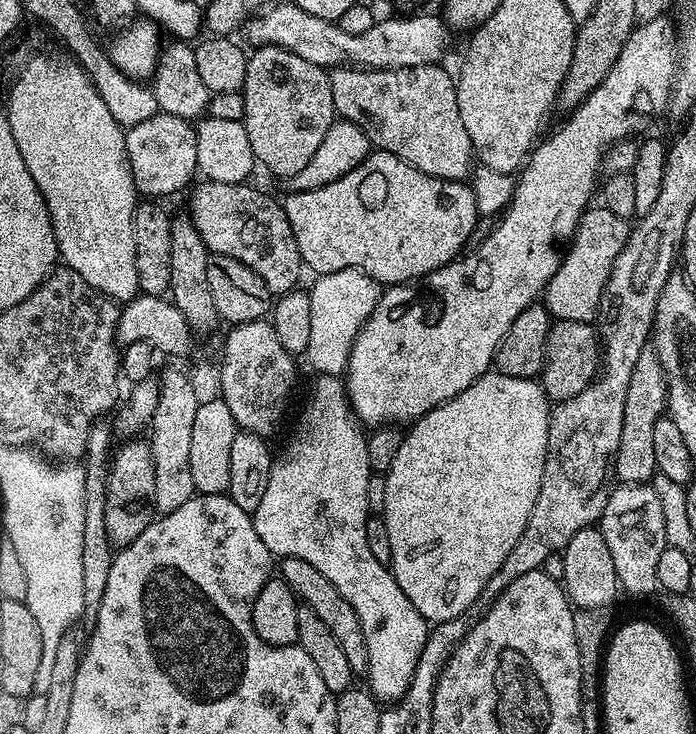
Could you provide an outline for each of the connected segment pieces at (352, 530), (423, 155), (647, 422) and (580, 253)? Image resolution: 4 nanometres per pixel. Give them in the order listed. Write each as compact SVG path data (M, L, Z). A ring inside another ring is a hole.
M332 374L321 375L319 379L304 413L300 416L300 425L293 430L292 437L284 448L288 457L285 460L277 459L272 465L272 473L266 482L266 494L262 494L262 502L258 502L254 513L254 527L258 538L273 557L297 556L299 560L310 562L310 566L330 578L330 582L347 598L350 606L354 606L366 636L367 687L377 701L395 702L406 694L410 686L424 644L428 641L430 628L424 617L406 598L391 571L380 564L374 554L370 554L370 546L366 542L366 522L370 515L368 441L365 433L360 433L361 425L353 419L354 412L350 407L345 385L341 381L339 384L336 381L339 379Z
M427 64L426 66L414 66L413 68L381 68L379 70L361 70L351 66L337 66L331 69L332 93L334 94L334 106L337 117L348 120L354 126L364 131L369 139L371 147L381 152L394 154L398 159L405 160L410 167L419 172L425 172L428 176L439 176L445 182L460 182L465 179L468 172L468 163L474 160L470 134L466 134L466 126L462 122L462 114L458 110L458 98L456 97L456 80L440 64Z
M652 354L641 355L632 370L632 377L626 390L624 403L624 421L620 449L614 457L614 472L624 482L648 482L657 471L654 458L654 426L666 412L668 398L668 378L659 359ZM653 472L653 476L652 476ZM652 476L652 477L651 477Z
M603 206L589 207L584 215L580 217L580 222L576 230L574 239L571 241L570 247L567 249L566 255L560 261L560 267L556 269L556 273L552 275L546 289L546 307L557 321L562 320L582 320L591 321L592 315L597 315L598 309L602 304L602 297L606 291L608 276L612 272L614 262L619 258L620 251L627 245L630 235L630 228L625 217L616 216L609 208Z

